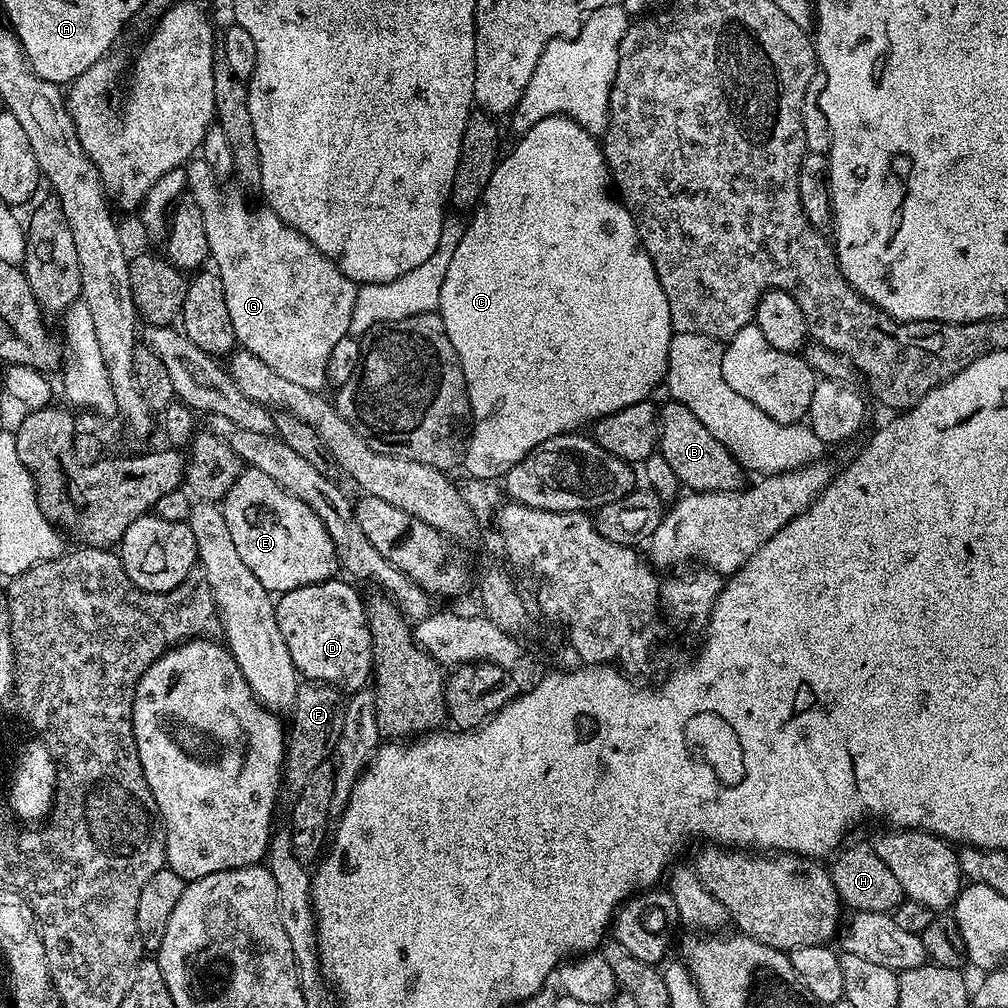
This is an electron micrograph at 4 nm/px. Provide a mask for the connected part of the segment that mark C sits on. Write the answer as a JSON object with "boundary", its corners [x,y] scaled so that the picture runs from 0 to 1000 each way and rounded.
{"boundary":[[[557,114],[538,117],[538,121],[526,125],[526,129],[519,132],[513,139],[516,140],[509,145],[508,152],[505,155],[503,152],[493,162],[490,173],[486,173],[486,181],[479,192],[476,193],[476,201],[467,211],[467,214],[469,213],[468,219],[463,219],[458,236],[446,256],[446,265],[442,268],[442,280],[438,280],[438,292],[437,293],[437,305],[435,307],[438,319],[442,323],[442,331],[446,331],[446,339],[450,342],[450,347],[454,351],[454,359],[458,363],[458,371],[462,375],[462,387],[468,404],[468,431],[464,435],[464,445],[460,447],[458,464],[465,468],[463,471],[467,475],[487,476],[489,478],[499,474],[506,466],[506,462],[518,458],[518,454],[522,454],[522,450],[531,448],[532,443],[538,438],[542,438],[551,433],[570,430],[572,427],[578,426],[575,425],[578,421],[584,420],[583,422],[586,422],[588,419],[596,417],[597,414],[609,411],[621,403],[629,403],[633,399],[644,396],[648,392],[646,389],[654,381],[656,384],[657,378],[660,376],[663,367],[663,348],[669,332],[665,319],[665,300],[657,288],[657,280],[653,280],[653,272],[649,268],[649,260],[645,260],[645,252],[641,252],[641,248],[635,243],[635,233],[631,227],[629,216],[624,212],[619,199],[609,193],[609,184],[606,175],[603,174],[603,162],[599,160],[599,148],[596,140],[588,132],[581,130],[577,125],[573,125],[573,121],[569,121],[563,115]]]}

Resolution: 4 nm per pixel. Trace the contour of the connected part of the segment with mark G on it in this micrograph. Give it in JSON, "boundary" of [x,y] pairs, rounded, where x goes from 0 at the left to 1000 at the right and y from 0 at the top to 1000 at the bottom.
{"boundary":[[[191,157],[187,160],[184,166],[184,177],[189,194],[196,200],[196,204],[200,208],[200,220],[204,220],[206,253],[209,261],[214,261],[211,262],[212,268],[220,276],[220,284],[224,288],[224,308],[228,308],[228,319],[232,319],[232,331],[234,332],[235,342],[241,348],[260,355],[260,359],[264,359],[264,363],[268,363],[268,367],[280,371],[280,375],[285,375],[287,379],[293,379],[295,383],[304,383],[304,387],[308,387],[309,389],[317,389],[325,381],[327,347],[331,347],[331,342],[335,339],[335,335],[346,332],[347,312],[351,312],[351,296],[353,295],[355,285],[353,279],[348,278],[329,255],[322,254],[320,250],[316,250],[304,235],[296,232],[296,228],[292,228],[284,220],[280,220],[280,216],[276,216],[276,212],[270,209],[269,206],[265,204],[253,206],[252,203],[245,202],[242,199],[242,194],[238,191],[241,189],[237,186],[229,185],[230,187],[222,187],[226,185],[219,185],[215,182],[208,169],[208,165],[200,157]]]}

